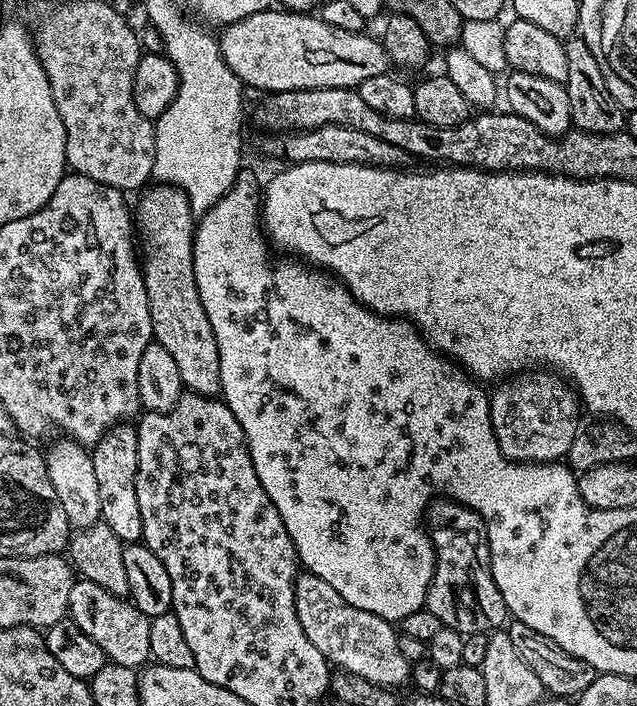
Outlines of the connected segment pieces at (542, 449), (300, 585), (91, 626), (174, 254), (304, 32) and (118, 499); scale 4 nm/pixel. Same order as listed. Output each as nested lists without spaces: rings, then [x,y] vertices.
[[[532,370],[505,379],[500,386],[496,393],[491,393],[490,403],[494,438],[505,458],[515,464],[563,461],[570,446],[578,439],[579,432],[576,431],[580,428],[582,413],[582,401],[571,383],[559,375]]]
[[[310,571],[297,575],[294,600],[302,631],[327,658],[329,665],[358,674],[358,678],[366,678],[366,682],[374,682],[384,688],[395,689],[396,684],[409,679],[410,661],[402,654],[400,636],[389,621],[378,614],[370,614],[370,610],[350,606],[350,602],[330,586],[330,582],[322,582],[322,578]]]
[[[80,578],[70,590],[68,616],[82,634],[94,638],[94,642],[102,646],[105,657],[111,663],[135,670],[149,663],[150,617],[142,614],[131,599],[110,594],[110,590],[102,590],[102,586],[94,586],[94,582]]]
[[[159,182],[153,183],[151,186],[145,187],[143,191],[139,193],[140,205],[135,205],[134,208],[134,220],[138,225],[138,232],[140,232],[144,238],[144,244],[142,240],[142,254],[144,257],[142,262],[142,271],[144,273],[144,285],[146,286],[146,298],[148,299],[148,305],[150,306],[150,322],[152,323],[152,334],[155,343],[166,346],[166,351],[169,352],[176,365],[178,365],[178,374],[182,374],[182,382],[185,389],[190,392],[196,392],[200,396],[220,396],[220,379],[222,378],[222,370],[220,369],[220,363],[218,362],[218,342],[214,338],[214,330],[210,326],[210,318],[206,318],[206,310],[202,306],[202,298],[198,294],[198,286],[196,285],[196,279],[194,278],[194,238],[196,237],[196,226],[198,223],[197,217],[192,211],[190,202],[186,198],[186,194],[181,188],[176,188],[172,184],[161,184]]]
[[[275,7],[267,8],[264,12],[258,14],[250,14],[246,18],[242,18],[238,22],[227,25],[223,29],[224,33],[219,33],[220,53],[226,62],[226,66],[230,66],[230,70],[234,70],[234,74],[239,78],[241,84],[249,89],[261,88],[264,94],[274,92],[289,92],[290,90],[306,90],[307,88],[355,88],[359,89],[362,82],[366,82],[366,78],[374,78],[378,74],[389,71],[390,61],[383,43],[379,39],[376,40],[372,36],[368,36],[367,31],[351,32],[350,30],[342,30],[338,26],[330,26],[326,21],[320,19],[319,15],[309,14],[306,12],[289,12],[287,10],[279,10],[276,12]]]
[[[131,423],[116,424],[91,449],[94,475],[98,478],[98,498],[102,502],[100,518],[125,544],[135,544],[143,537],[142,514],[138,511],[138,438]]]

